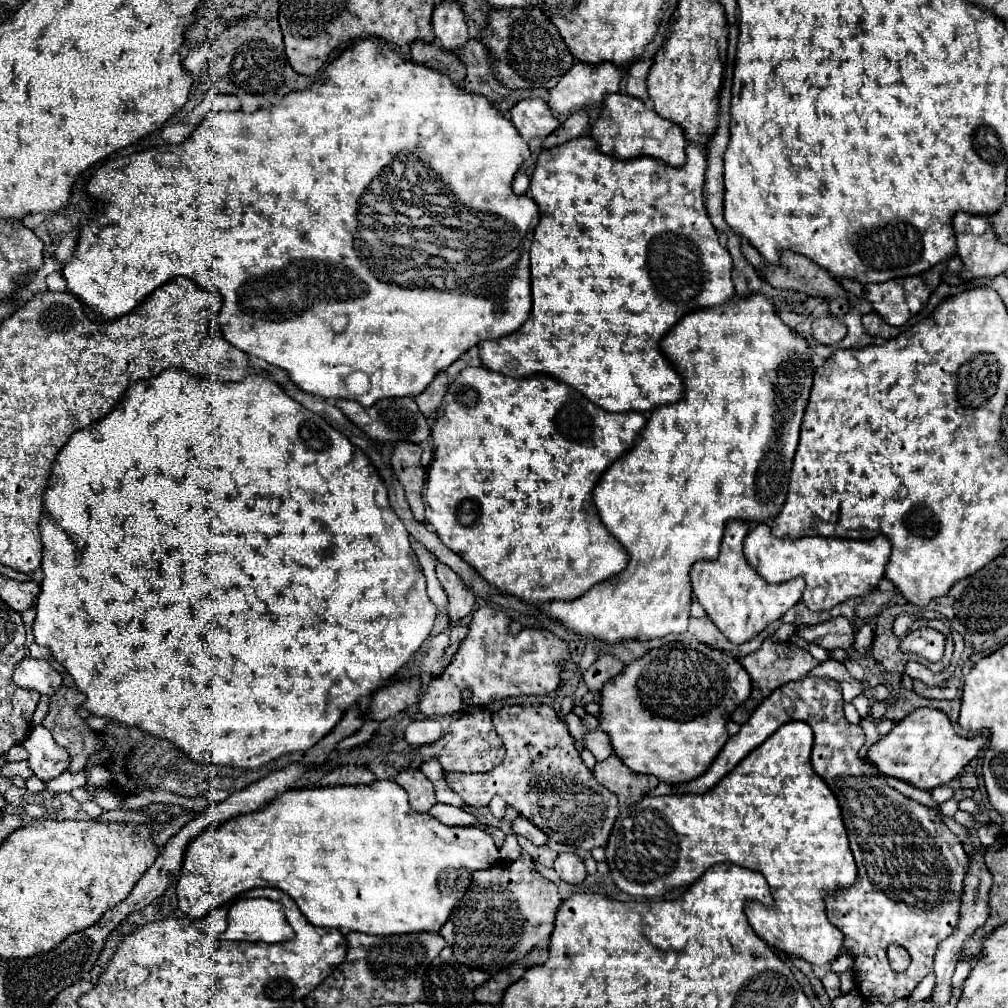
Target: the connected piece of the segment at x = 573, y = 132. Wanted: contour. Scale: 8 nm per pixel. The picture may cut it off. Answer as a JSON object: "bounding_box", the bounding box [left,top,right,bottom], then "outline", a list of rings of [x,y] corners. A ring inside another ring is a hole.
{"bounding_box":[542,110,588,148],"outline":[[[584,110],[580,112],[574,112],[568,116],[568,120],[564,124],[560,124],[542,144],[542,148],[552,148],[552,146],[558,146],[562,142],[568,142],[572,138],[578,138],[582,136],[584,132],[588,130],[588,114]]]}

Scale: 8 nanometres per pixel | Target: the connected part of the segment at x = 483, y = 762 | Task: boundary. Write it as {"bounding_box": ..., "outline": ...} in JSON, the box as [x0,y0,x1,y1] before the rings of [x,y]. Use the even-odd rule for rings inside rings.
{"bounding_box":[420,690,506,774],"outline":[[[464,690],[462,718],[452,722],[438,742],[420,748],[422,758],[424,760],[438,758],[444,772],[472,772],[472,774],[490,772],[492,768],[496,768],[502,762],[504,752],[506,752],[502,740],[498,738],[498,734],[492,728],[490,710],[484,706],[472,706],[472,702],[468,702],[468,698],[472,698],[472,694],[470,694],[470,690]]]}

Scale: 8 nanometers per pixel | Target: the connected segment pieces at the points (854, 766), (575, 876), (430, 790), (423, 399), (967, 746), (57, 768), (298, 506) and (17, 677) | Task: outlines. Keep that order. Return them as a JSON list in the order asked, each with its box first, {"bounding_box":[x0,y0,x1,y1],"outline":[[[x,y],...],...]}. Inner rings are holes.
[{"bounding_box":[676,676,970,1004],"outline":[[[806,676],[798,682],[788,682],[780,688],[776,688],[760,706],[752,712],[746,724],[740,726],[738,734],[734,734],[706,774],[700,778],[676,786],[678,794],[704,794],[706,790],[714,788],[718,780],[722,780],[742,758],[746,758],[754,748],[758,748],[768,736],[772,736],[782,724],[788,720],[804,720],[810,724],[814,733],[814,744],[811,752],[811,764],[814,772],[828,782],[828,788],[836,796],[842,820],[848,832],[850,850],[856,858],[858,866],[858,878],[850,888],[836,890],[834,894],[826,896],[826,916],[830,924],[834,924],[844,934],[844,952],[854,958],[854,982],[856,990],[862,994],[866,1002],[882,1002],[892,1004],[894,1000],[908,998],[910,992],[922,982],[924,976],[932,972],[932,958],[942,940],[946,940],[958,924],[958,910],[960,910],[960,896],[962,896],[962,882],[968,872],[970,856],[966,854],[962,842],[950,832],[950,828],[940,820],[938,812],[932,808],[926,808],[918,804],[916,800],[910,800],[902,796],[898,790],[888,786],[884,778],[874,774],[874,770],[858,756],[858,750],[864,744],[864,732],[860,726],[850,724],[842,710],[842,690],[836,680],[828,678],[816,678]],[[890,944],[898,944],[908,950],[910,954],[910,966],[904,972],[894,972],[890,968],[886,950]]]},{"bounding_box":[554,854,586,884],"outline":[[[560,854],[554,862],[554,870],[558,872],[560,880],[566,884],[580,884],[586,878],[584,862],[576,854]]]},{"bounding_box":[394,768,436,812],"outline":[[[406,768],[402,774],[398,772],[394,778],[396,784],[400,784],[408,796],[410,796],[410,806],[416,812],[430,812],[430,808],[436,804],[436,794],[434,794],[434,784],[420,772],[420,768]]]},{"bounding_box":[414,372,448,418],"outline":[[[440,372],[432,380],[432,384],[422,394],[418,394],[414,400],[426,418],[434,418],[446,392],[448,392],[448,376],[446,376],[446,372]]]},{"bounding_box":[866,708,988,792],"outline":[[[918,708],[904,720],[896,722],[886,736],[882,736],[874,746],[870,746],[866,752],[866,760],[878,770],[880,776],[898,778],[920,790],[930,792],[942,784],[948,784],[952,778],[960,776],[964,766],[986,744],[988,738],[984,736],[974,738],[958,736],[954,732],[950,718],[944,712],[934,708]]]},{"bounding_box":[22,726,70,782],"outline":[[[32,726],[22,746],[30,752],[30,768],[36,778],[48,782],[70,768],[70,754],[56,744],[44,726]]]},{"bounding_box":[34,368,436,770],"outline":[[[168,368],[158,376],[152,376],[148,380],[136,382],[136,386],[130,386],[124,392],[124,398],[120,398],[120,404],[112,408],[96,426],[84,428],[68,440],[68,444],[62,448],[62,452],[56,456],[56,462],[52,464],[52,474],[48,483],[48,490],[43,495],[44,511],[38,524],[40,540],[42,540],[42,596],[36,606],[36,620],[34,620],[34,638],[36,644],[48,646],[54,654],[54,658],[70,672],[74,678],[78,690],[86,696],[86,710],[94,716],[106,716],[112,720],[118,720],[128,726],[138,726],[144,732],[150,732],[158,738],[166,738],[174,742],[182,752],[186,752],[192,760],[208,762],[208,764],[224,764],[224,766],[238,766],[238,768],[250,768],[256,770],[264,766],[266,762],[298,750],[308,750],[314,746],[320,738],[324,738],[342,718],[344,710],[358,704],[360,696],[370,696],[380,686],[386,686],[388,680],[408,664],[408,660],[414,656],[414,652],[422,646],[422,642],[430,636],[430,630],[434,626],[436,618],[436,606],[426,594],[426,578],[416,562],[416,556],[410,548],[410,534],[396,518],[396,512],[390,508],[388,502],[388,490],[382,478],[378,476],[376,468],[368,460],[368,456],[356,448],[342,432],[334,430],[322,416],[304,410],[296,400],[292,400],[274,380],[262,378],[261,375],[251,374],[242,382],[218,382],[210,378],[190,376],[184,370]]]},{"bounding_box":[12,656,62,696],"outline":[[[30,656],[20,662],[20,668],[16,668],[12,674],[12,680],[22,688],[30,688],[48,696],[52,696],[62,684],[62,676],[48,664],[48,660],[36,660]]]}]

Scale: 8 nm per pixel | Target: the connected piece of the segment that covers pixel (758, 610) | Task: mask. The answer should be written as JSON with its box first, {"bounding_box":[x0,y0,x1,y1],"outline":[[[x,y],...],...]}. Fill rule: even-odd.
{"bounding_box":[692,522,804,644],"outline":[[[728,522],[724,530],[724,540],[716,560],[698,560],[692,566],[692,590],[698,602],[704,606],[708,618],[714,626],[732,642],[742,644],[760,634],[768,624],[782,618],[794,604],[800,602],[804,592],[804,580],[794,578],[782,584],[768,584],[756,570],[748,564],[742,552],[742,540],[750,526],[746,522]]]}

